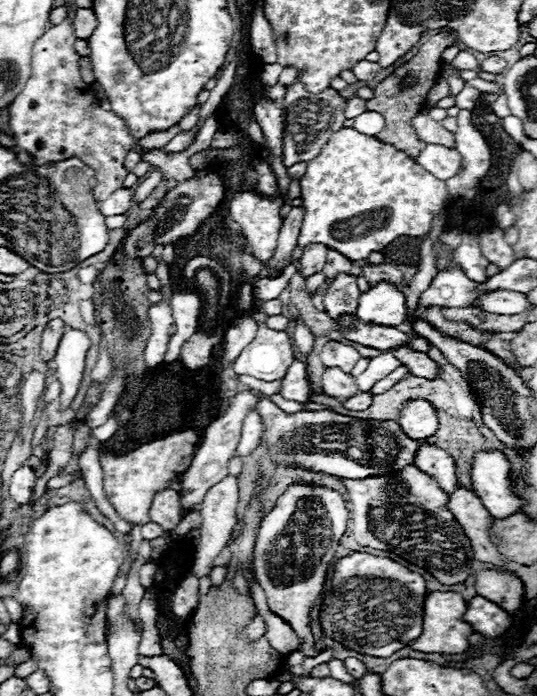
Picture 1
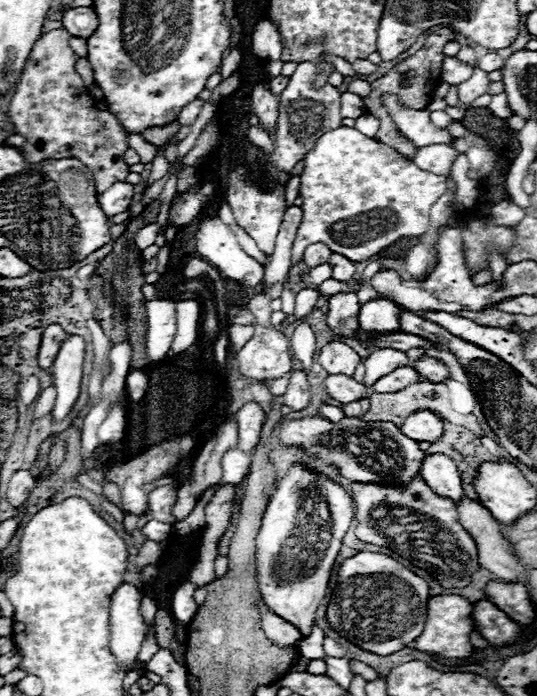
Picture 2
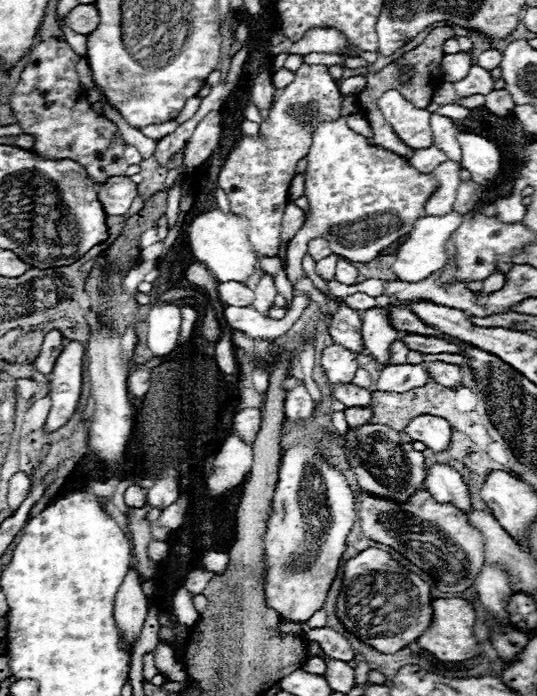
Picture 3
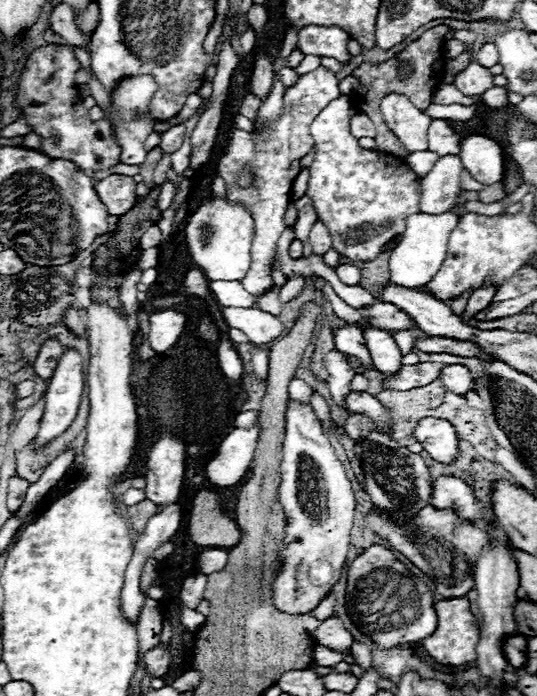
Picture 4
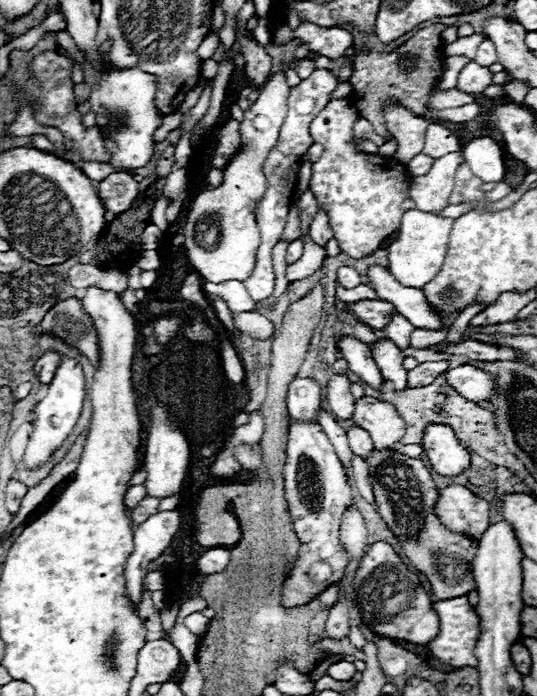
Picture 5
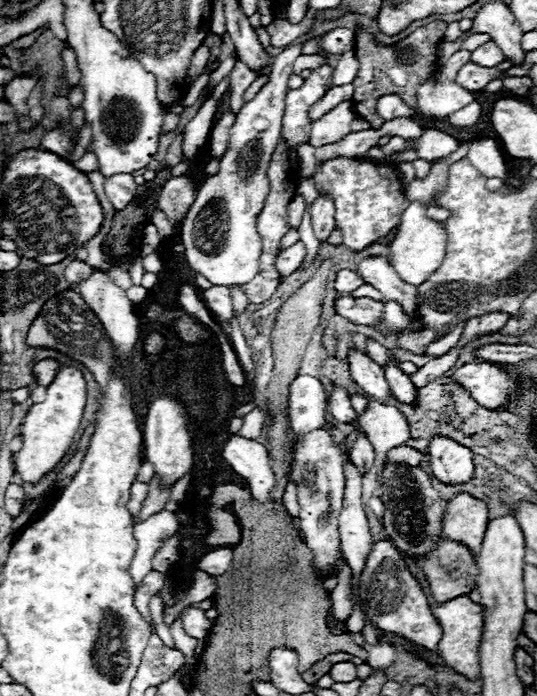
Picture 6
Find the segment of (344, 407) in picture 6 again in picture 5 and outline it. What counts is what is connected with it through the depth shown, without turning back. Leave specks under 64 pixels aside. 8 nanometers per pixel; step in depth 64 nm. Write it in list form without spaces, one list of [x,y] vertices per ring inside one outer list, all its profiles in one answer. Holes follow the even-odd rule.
[[[338,374],[328,382],[326,390],[326,406],[330,414],[340,420],[350,420],[354,414],[354,398],[350,394],[350,382],[346,376]]]

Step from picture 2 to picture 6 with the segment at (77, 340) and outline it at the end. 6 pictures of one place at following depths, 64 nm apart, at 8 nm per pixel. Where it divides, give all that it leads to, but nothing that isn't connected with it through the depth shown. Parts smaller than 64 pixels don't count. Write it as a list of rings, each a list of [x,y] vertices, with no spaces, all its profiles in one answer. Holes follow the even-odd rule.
[[[60,368],[54,382],[46,390],[46,400],[32,406],[20,424],[22,448],[12,456],[14,472],[22,478],[22,482],[38,484],[44,474],[52,472],[60,460],[70,454],[74,444],[74,434],[82,422],[86,406],[86,380],[76,368]]]

